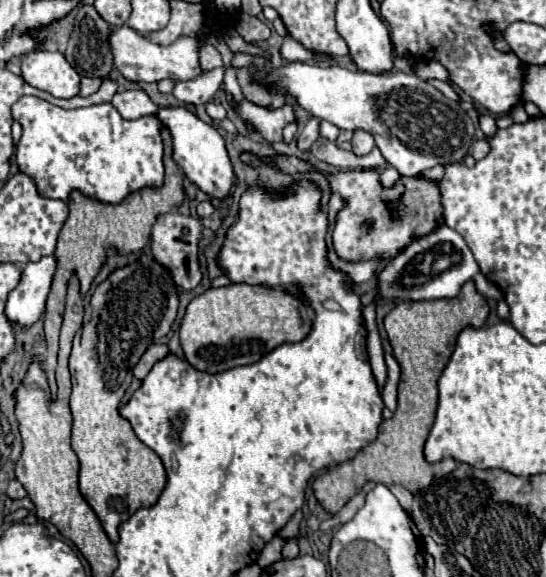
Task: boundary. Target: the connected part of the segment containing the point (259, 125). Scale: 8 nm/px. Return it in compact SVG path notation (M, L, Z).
M242 100L240 104L234 104L234 108L240 114L240 118L250 122L256 128L256 132L260 132L268 142L280 142L284 126L294 122L294 110L288 104L278 110L268 110L248 100Z

